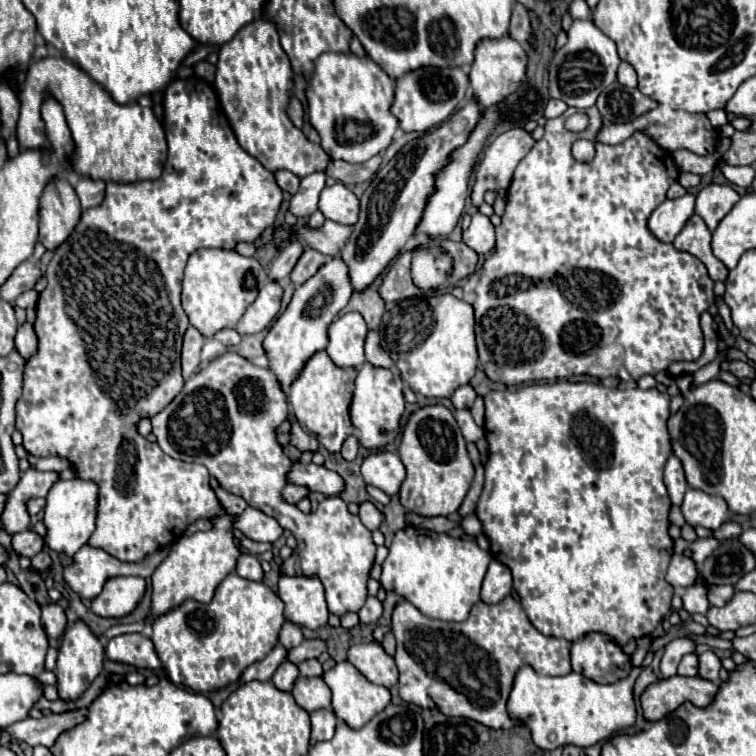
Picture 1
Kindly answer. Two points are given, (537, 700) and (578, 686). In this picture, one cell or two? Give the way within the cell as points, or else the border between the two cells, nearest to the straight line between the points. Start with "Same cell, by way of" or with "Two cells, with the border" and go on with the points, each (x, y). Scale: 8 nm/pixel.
Same cell, by way of (539, 698)

